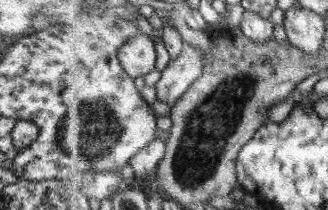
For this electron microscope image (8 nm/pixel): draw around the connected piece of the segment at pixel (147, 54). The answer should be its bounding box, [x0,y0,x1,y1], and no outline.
[120,33,155,78]

